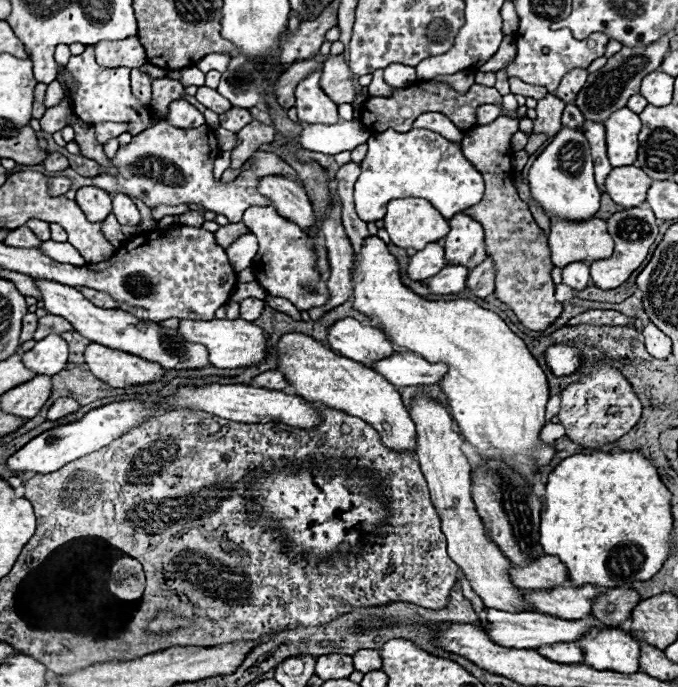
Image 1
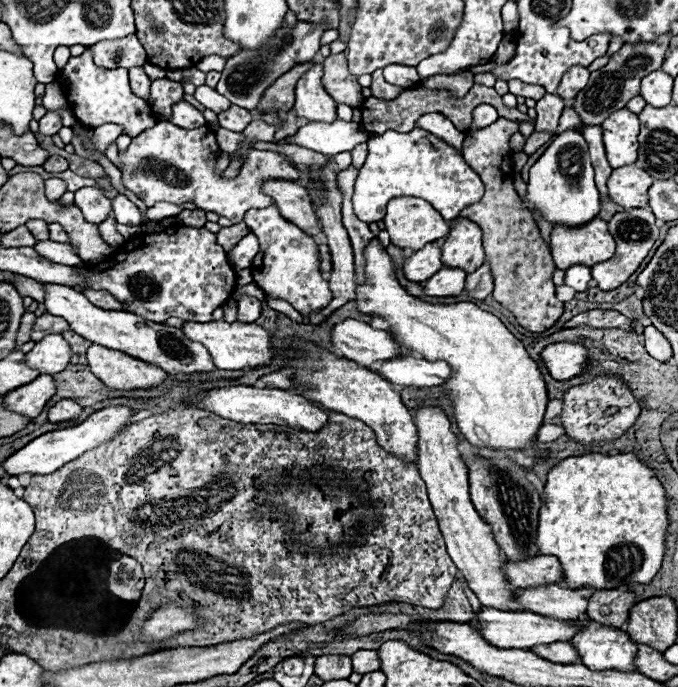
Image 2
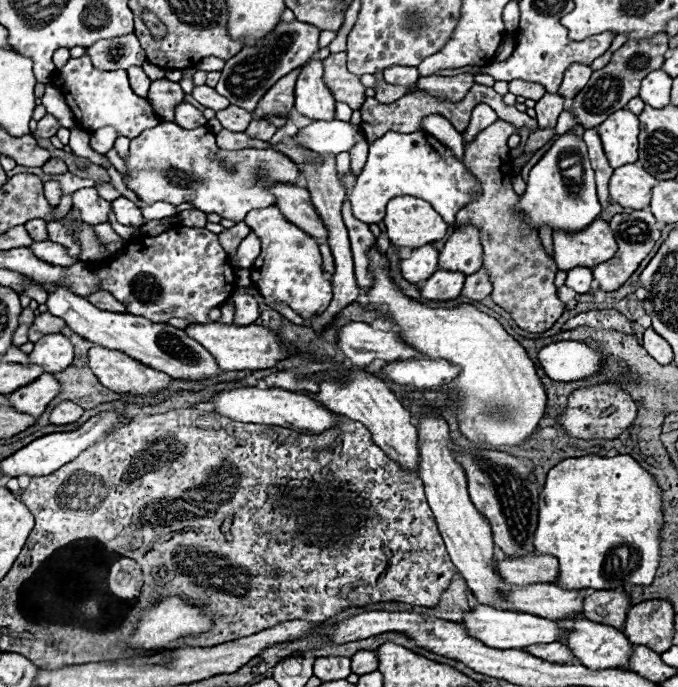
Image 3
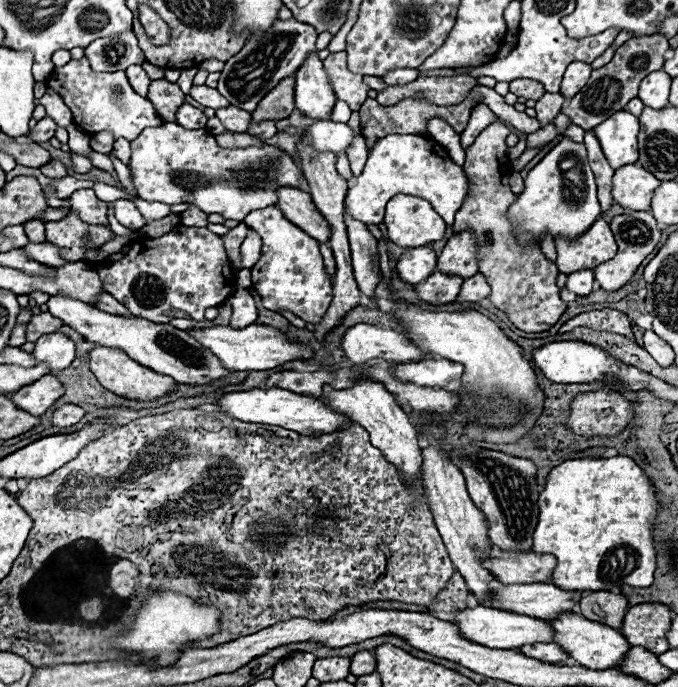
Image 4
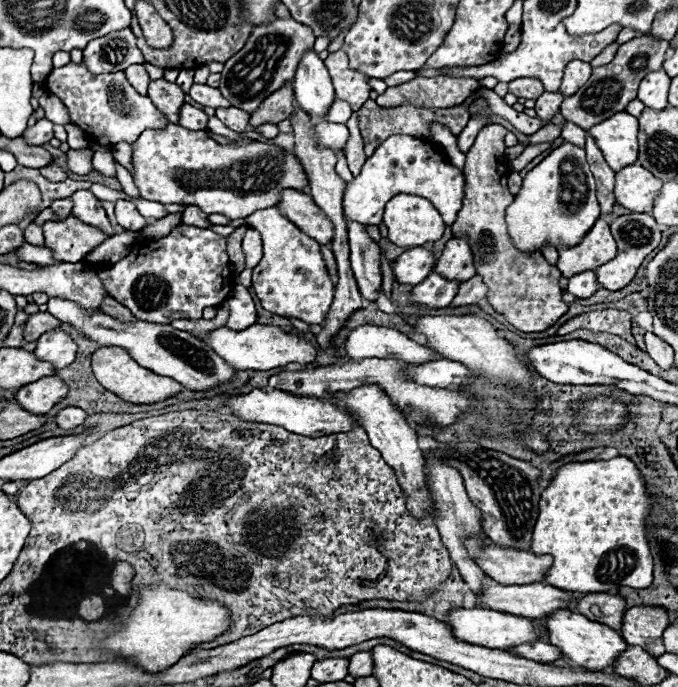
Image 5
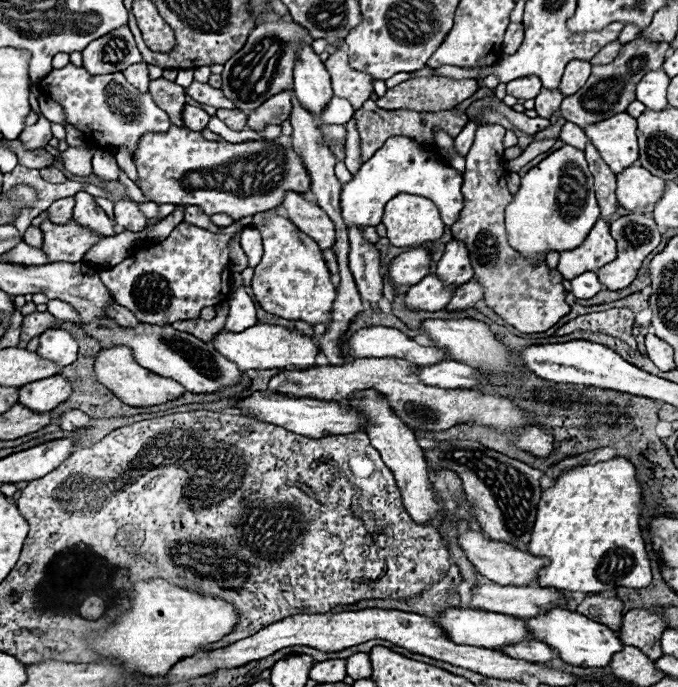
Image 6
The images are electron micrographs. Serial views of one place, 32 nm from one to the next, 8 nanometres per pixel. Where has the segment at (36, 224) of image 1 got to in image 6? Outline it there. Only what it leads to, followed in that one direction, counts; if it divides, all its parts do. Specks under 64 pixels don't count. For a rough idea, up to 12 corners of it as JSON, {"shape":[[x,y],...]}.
{"shape":[[34,226],[26,230],[24,242],[32,248],[42,246],[42,234]]}

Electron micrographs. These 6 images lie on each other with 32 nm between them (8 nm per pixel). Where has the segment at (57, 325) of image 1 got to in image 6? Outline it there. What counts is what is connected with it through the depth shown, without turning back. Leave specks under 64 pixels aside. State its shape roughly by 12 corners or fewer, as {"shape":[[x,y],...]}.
{"shape":[[48,312],[24,316],[20,340],[28,342],[54,326]]}

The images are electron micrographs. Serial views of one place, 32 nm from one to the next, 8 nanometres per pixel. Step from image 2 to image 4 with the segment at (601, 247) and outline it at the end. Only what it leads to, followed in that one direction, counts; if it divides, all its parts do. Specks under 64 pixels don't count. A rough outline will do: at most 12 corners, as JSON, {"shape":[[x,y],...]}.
{"shape":[[598,218],[576,242],[558,238],[556,266],[568,276],[616,256],[608,222]]}

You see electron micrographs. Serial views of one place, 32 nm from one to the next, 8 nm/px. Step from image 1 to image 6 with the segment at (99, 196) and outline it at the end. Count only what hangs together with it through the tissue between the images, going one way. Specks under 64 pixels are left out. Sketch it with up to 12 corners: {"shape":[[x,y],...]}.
{"shape":[[78,192],[74,220],[98,236],[114,236],[114,224],[94,204]]}

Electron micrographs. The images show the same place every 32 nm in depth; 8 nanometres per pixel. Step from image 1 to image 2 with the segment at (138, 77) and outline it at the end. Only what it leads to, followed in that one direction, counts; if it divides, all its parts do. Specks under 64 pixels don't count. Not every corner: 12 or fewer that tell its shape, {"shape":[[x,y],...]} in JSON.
{"shape":[[130,68],[130,86],[148,100],[150,82],[142,68]]}

